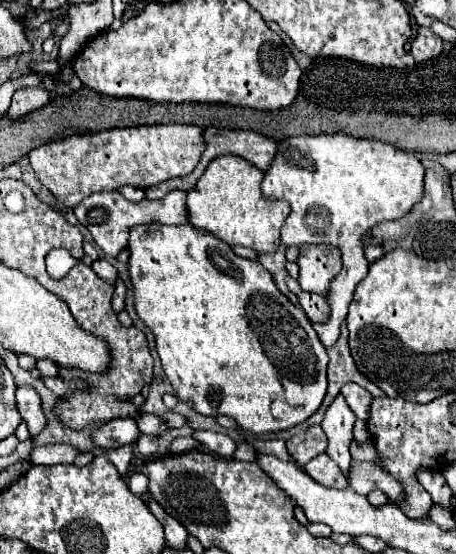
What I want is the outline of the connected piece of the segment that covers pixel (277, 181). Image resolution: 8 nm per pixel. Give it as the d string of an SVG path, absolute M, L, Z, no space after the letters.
M345 134L295 136L279 142L277 158L263 178L267 198L291 204L291 214L281 228L285 246L327 242L341 250L343 272L329 290L331 318L325 324L313 324L321 342L331 348L339 338L339 326L345 322L349 302L357 284L365 278L369 262L363 256L363 240L375 226L387 220L401 220L423 198L423 164L417 156L377 140L361 140Z

